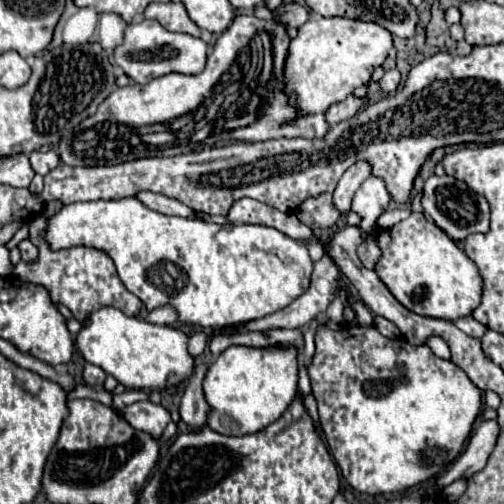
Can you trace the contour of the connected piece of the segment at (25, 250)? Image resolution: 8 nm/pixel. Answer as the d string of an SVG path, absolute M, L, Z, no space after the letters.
M23 239L21 243L19 243L19 251L21 251L21 259L23 261L35 261L37 259L37 247L29 241L29 239Z

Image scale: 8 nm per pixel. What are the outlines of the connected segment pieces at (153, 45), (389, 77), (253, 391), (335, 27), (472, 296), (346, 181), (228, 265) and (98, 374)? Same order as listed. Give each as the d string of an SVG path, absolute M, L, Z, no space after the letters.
M151 19L131 23L125 31L123 45L115 49L115 65L119 65L137 83L147 83L165 73L197 75L205 69L205 61L207 61L207 43L203 39L197 39L187 33L171 33Z
M397 69L385 71L385 75L383 75L381 81L379 81L379 85L381 85L381 89L383 89L385 93L395 93L397 87L399 87L399 83L401 83L401 73L399 73Z
M227 347L207 369L203 381L211 405L207 425L223 435L247 435L277 421L297 395L297 347Z
M311 17L307 23L303 23L297 29L297 37L291 39L285 59L283 75L285 75L285 93L289 97L289 105L297 109L299 117L325 113L333 103L345 101L345 97L351 95L357 87L369 83L373 69L383 65L391 47L393 47L393 35L389 35L389 31L385 31L377 23L365 23L365 21L341 19L341 17L329 17L329 19Z
M411 213L407 219L399 221L393 229L381 231L379 243L381 243L383 255L381 255L379 263L375 265L375 271L377 271L379 279L389 287L393 297L409 311L413 311L417 315L455 321L459 317L471 315L473 309L479 305L481 291L483 291L483 279L479 275L477 265L463 253L463 249L457 247L457 243L445 231L441 231L423 213Z
M357 161L343 173L343 177L339 179L337 189L333 193L333 201L341 213L347 213L351 209L351 199L353 199L355 191L369 175L371 175L371 165L367 161Z
M135 197L65 205L57 215L49 219L45 239L51 249L85 245L105 251L115 261L123 285L145 303L147 311L171 305L177 311L181 323L199 325L203 329L215 329L239 321L253 321L287 307L297 295L307 291L313 271L313 261L307 253L307 247L273 227L233 223L215 225L201 219L163 215L145 207Z
M87 363L85 369L83 369L83 379L85 379L85 383L91 385L91 387L101 387L103 381L105 381L105 377L107 377L107 373L105 373L101 367L97 367L97 365Z

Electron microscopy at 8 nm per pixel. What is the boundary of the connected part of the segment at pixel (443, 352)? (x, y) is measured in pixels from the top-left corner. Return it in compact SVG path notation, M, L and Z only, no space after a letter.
M431 335L427 339L427 345L431 347L431 351L441 357L441 359L451 359L451 351L449 351L449 345L439 337L439 335Z

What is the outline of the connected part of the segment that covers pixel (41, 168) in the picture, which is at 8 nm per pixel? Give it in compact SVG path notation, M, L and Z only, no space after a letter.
M33 151L29 155L29 159L31 159L33 171L39 173L39 175L47 175L51 169L61 165L61 159L59 159L59 155L55 151L45 151L45 153L43 151Z

